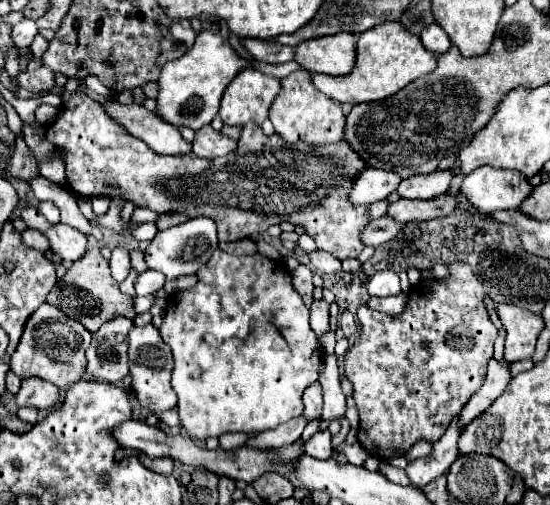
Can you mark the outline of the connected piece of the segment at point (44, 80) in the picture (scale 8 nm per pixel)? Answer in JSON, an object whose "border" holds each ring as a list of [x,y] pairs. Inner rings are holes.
{"border":[[[41,65],[35,71],[23,71],[23,73],[19,73],[17,81],[19,81],[19,87],[23,87],[27,91],[45,93],[45,91],[51,91],[51,87],[55,87],[53,77],[55,77],[55,73],[47,65]]]}

